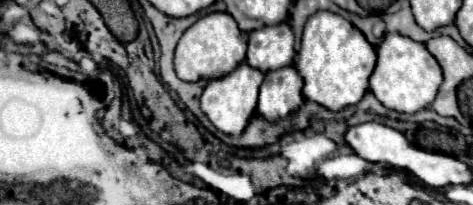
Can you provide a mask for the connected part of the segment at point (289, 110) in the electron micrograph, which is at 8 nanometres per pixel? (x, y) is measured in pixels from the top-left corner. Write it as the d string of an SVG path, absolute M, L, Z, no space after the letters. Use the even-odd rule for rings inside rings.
M292 65L282 67L280 71L270 71L264 77L258 99L258 115L266 121L276 123L280 119L288 119L302 103L302 79Z

